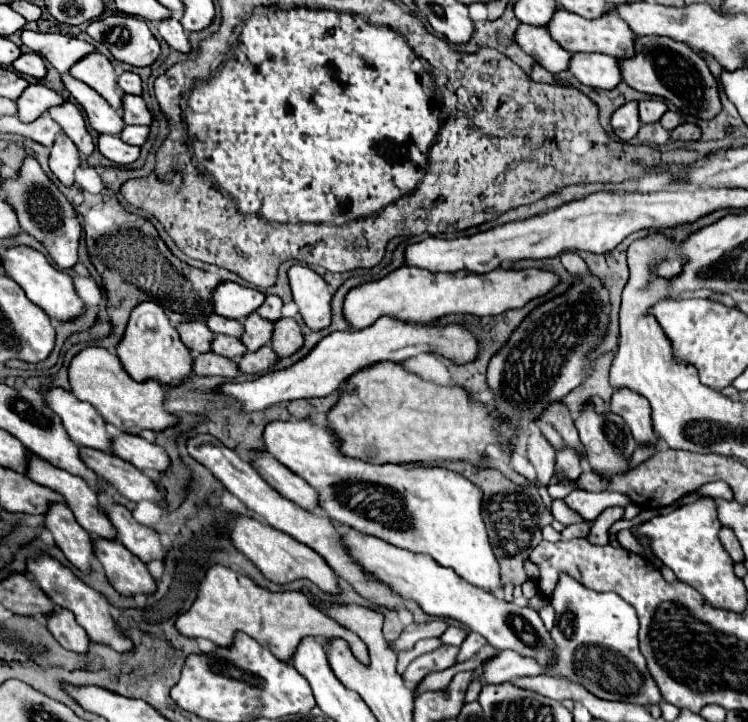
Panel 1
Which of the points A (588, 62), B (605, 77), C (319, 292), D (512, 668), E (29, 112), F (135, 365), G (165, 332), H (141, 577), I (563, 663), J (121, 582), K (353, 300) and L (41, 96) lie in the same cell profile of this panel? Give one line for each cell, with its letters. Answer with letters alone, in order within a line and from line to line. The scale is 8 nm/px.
A B
C
D I
E L
F G
H J
K

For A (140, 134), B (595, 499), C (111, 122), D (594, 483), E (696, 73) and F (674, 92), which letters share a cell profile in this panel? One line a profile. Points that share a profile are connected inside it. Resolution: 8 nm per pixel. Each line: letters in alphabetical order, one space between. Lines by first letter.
A
B
C
D
E F

